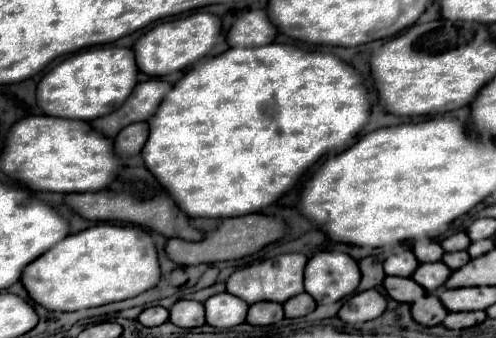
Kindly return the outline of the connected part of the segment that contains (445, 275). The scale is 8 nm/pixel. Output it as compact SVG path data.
M443 261L421 263L417 267L417 271L413 273L413 281L417 281L427 291L437 291L439 287L443 287L443 283L445 283L445 279L449 279L449 275L451 275L451 269L445 267Z

